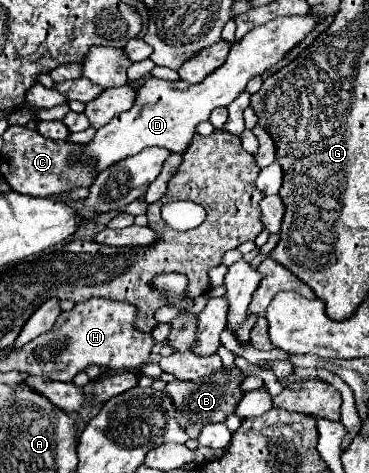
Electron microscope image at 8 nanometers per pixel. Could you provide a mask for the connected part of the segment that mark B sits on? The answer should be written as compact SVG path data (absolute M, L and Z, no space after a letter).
M221 368L217 374L211 374L209 378L199 378L199 380L173 380L165 386L165 394L173 398L173 406L177 410L177 422L181 422L183 430L187 430L189 438L197 438L203 426L213 424L213 422L225 422L227 416L231 416L237 408L237 404L243 398L241 382L243 378L249 376L239 368Z

